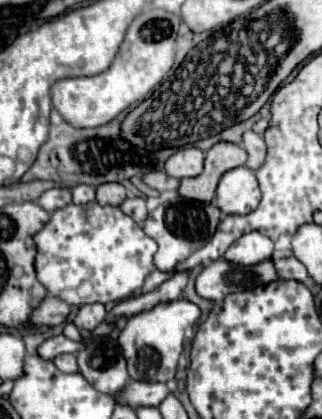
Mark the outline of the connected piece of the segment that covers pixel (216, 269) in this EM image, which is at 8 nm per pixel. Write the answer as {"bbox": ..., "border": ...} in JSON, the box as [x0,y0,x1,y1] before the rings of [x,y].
{"bbox":[196,258,278,302],"border":[[[218,258],[212,264],[204,266],[204,270],[198,274],[196,292],[212,302],[222,302],[232,292],[254,290],[274,280],[278,280],[278,274],[270,258],[254,266],[240,266]]]}

